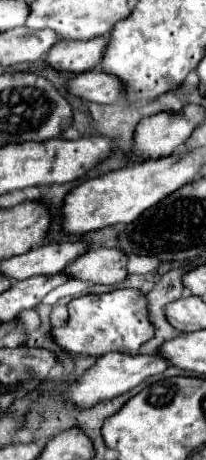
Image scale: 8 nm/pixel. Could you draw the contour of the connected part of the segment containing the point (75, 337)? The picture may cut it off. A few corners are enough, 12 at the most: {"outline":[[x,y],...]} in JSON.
{"outline":[[138,289],[84,295],[50,335],[68,353],[138,353],[154,335]]}

